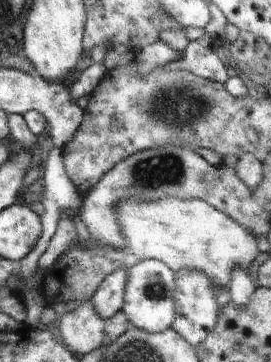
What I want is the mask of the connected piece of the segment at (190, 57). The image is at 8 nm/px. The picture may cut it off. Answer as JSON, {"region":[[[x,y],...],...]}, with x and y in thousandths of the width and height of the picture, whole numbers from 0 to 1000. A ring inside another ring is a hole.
{"region":[[[753,97],[723,110],[697,113],[664,157],[609,180],[613,193],[686,193],[779,227],[830,232],[845,215],[838,185],[790,149],[782,108]]]}

